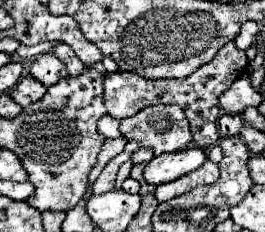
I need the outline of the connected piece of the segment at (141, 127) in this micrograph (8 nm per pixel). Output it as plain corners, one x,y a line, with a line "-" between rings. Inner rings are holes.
149,106
145,110
141,110
137,116
129,116
121,120
121,132
127,140
137,140
141,146
153,148
155,156
163,154
163,152
177,152
187,148
193,138
191,138
191,130
189,130
189,122
185,118
185,112
179,106

